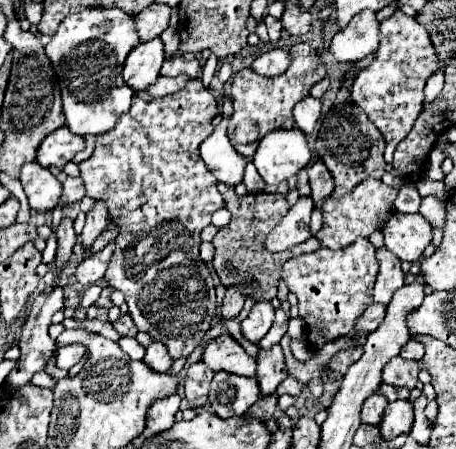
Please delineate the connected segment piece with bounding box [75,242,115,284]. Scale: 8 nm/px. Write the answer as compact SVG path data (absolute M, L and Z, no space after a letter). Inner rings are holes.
M109 242L103 252L91 254L87 260L83 260L81 266L77 268L77 274L75 274L77 282L79 284L93 284L93 282L101 280L105 276L105 270L109 266L113 250L115 250L115 242Z

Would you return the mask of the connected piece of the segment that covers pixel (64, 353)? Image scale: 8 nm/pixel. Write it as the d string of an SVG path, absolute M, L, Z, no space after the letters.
M69 344L69 346L63 346L57 350L57 356L55 356L55 366L57 368L63 368L63 370L71 370L85 354L85 346L83 344Z

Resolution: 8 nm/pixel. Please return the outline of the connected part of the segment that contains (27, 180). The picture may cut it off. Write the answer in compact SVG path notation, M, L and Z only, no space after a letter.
M29 162L21 170L21 184L29 198L29 206L37 212L49 212L61 198L61 182L41 164Z

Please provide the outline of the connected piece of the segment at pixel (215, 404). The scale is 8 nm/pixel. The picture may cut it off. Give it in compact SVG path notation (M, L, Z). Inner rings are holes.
M217 372L211 382L209 404L219 418L243 416L259 398L259 382L255 376L237 376Z

